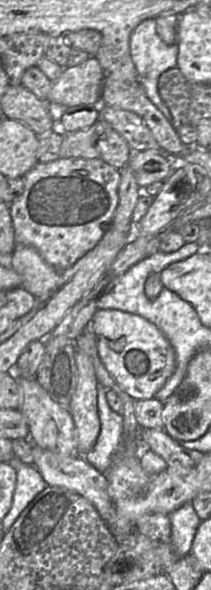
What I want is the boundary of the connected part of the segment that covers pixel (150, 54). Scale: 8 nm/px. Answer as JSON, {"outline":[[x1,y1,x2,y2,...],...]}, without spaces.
{"outline":[[145,19,130,36,130,55,137,72,137,81,143,86,148,98,171,122,171,113,159,95,159,76,177,66,178,44,164,43,156,31,156,20]]}

